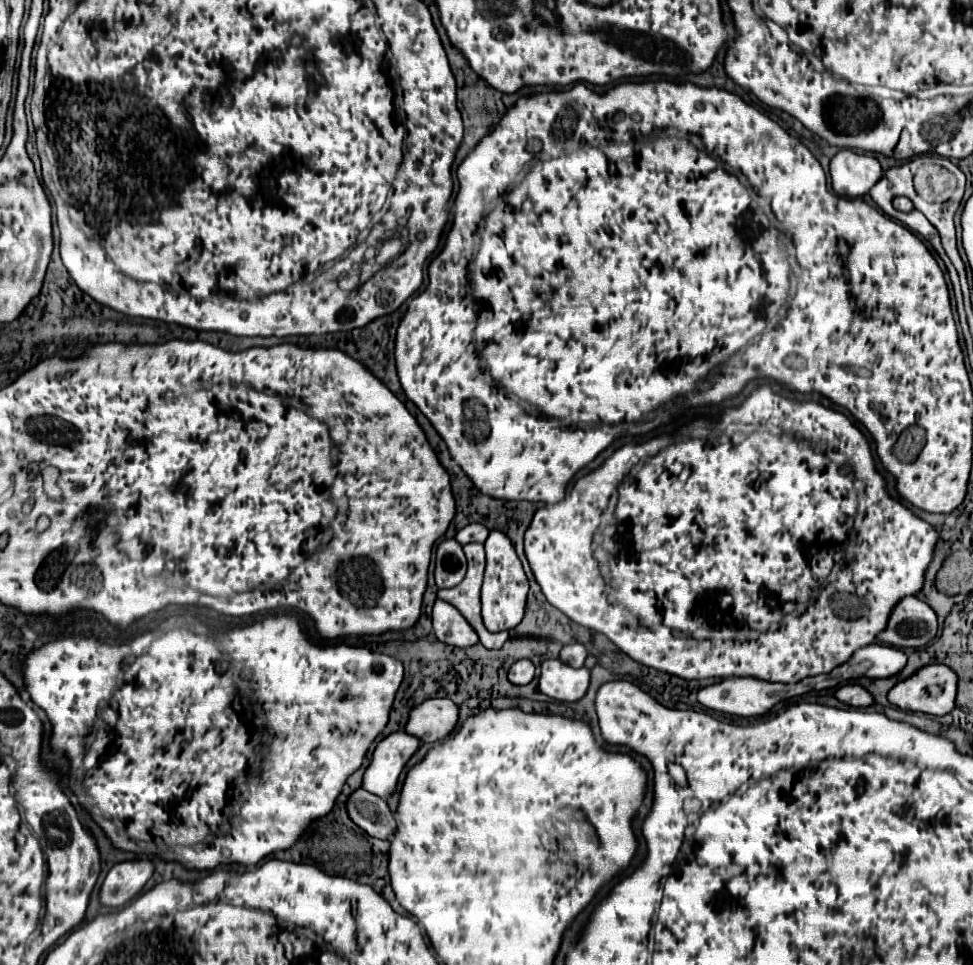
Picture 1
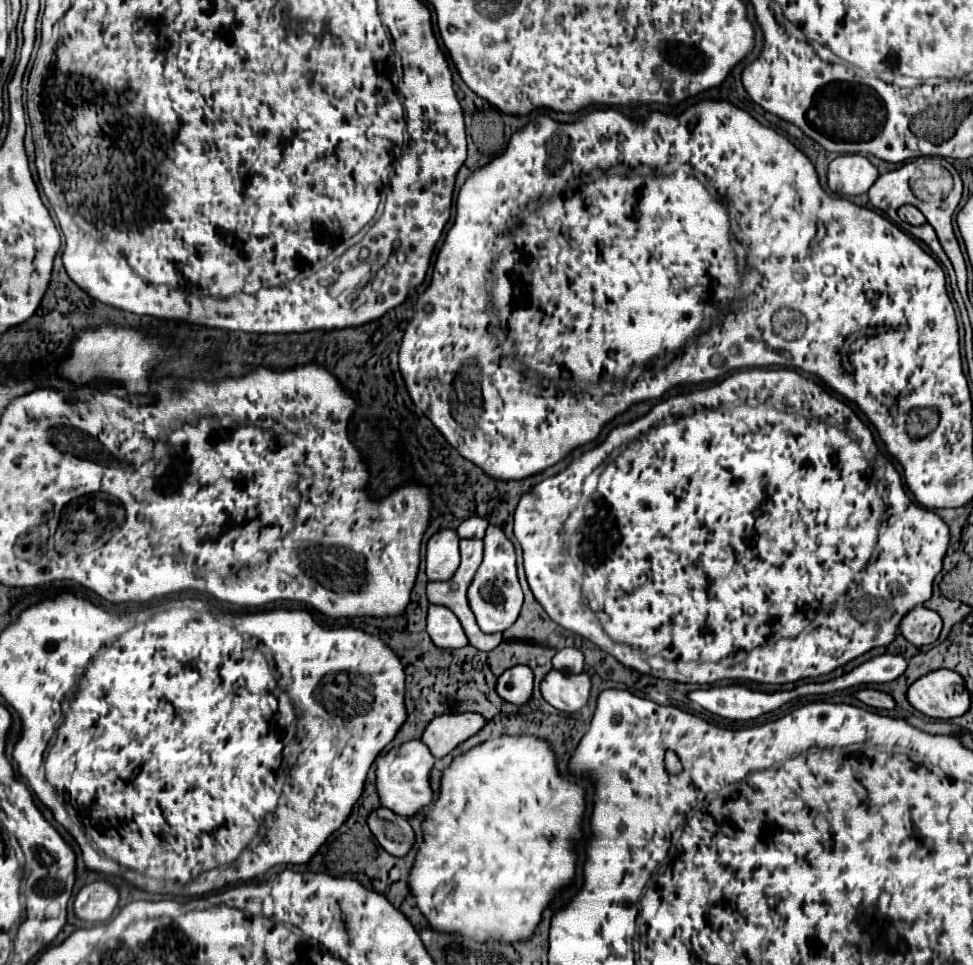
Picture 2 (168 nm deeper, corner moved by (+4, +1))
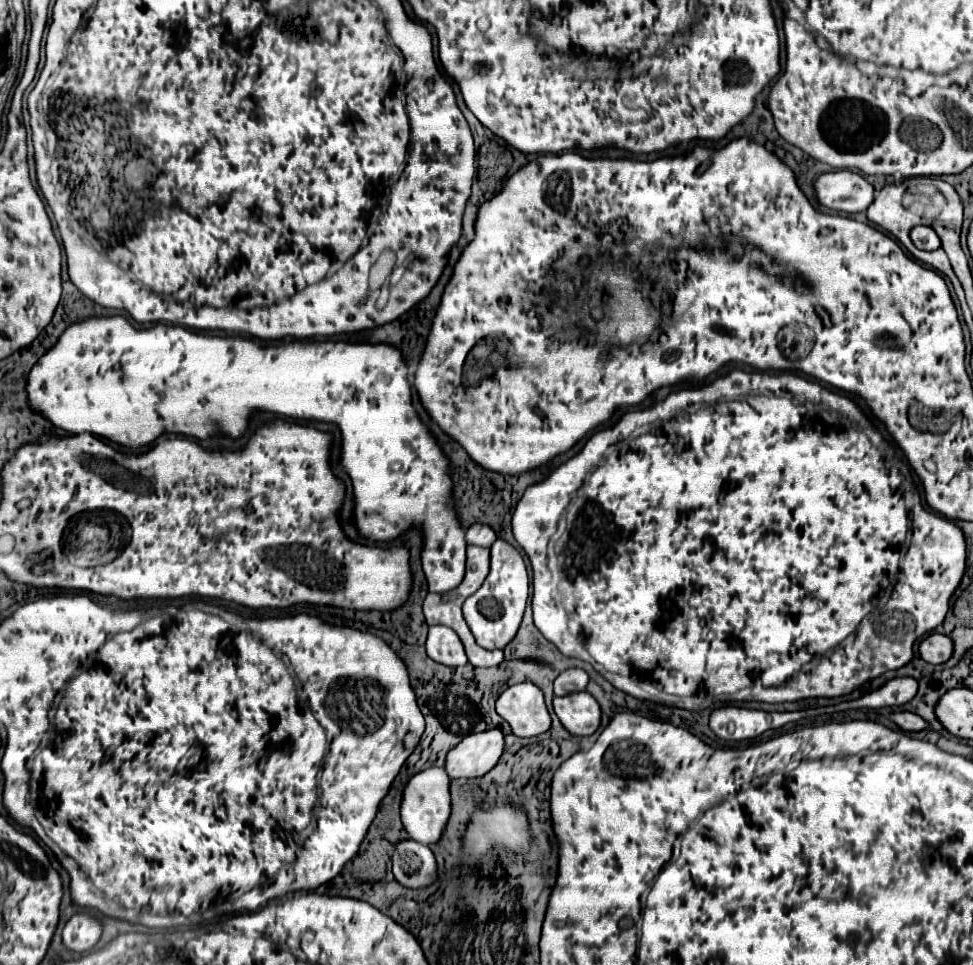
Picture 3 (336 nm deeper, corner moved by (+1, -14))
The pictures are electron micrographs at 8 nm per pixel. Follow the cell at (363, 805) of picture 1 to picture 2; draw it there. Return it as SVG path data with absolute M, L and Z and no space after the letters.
M382 807L368 817L368 827L378 843L394 857L404 857L416 843L416 835L406 817Z

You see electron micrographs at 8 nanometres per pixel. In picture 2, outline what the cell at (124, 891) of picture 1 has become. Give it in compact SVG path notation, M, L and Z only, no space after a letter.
M94 881L80 889L74 899L74 915L86 923L104 923L118 903L118 891L106 881Z

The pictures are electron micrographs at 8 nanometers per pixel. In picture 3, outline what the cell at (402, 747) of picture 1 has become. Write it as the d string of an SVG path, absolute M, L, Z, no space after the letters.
M427 768L423 772L417 772L413 778L409 778L409 782L403 788L403 796L401 796L401 822L405 832L421 844L435 844L441 834L443 828L449 820L449 812L451 812L451 796L449 796L449 776L445 774L443 768Z

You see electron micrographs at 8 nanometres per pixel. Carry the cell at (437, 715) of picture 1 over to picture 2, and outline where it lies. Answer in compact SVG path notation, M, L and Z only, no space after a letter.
M458 713L458 715L446 715L436 717L422 735L422 741L428 745L428 749L434 753L434 757L442 759L450 751L454 751L460 743L482 731L486 725L486 719L478 713Z

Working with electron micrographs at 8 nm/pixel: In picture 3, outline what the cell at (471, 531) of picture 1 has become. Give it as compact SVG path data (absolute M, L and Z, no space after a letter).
M473 524L467 530L465 540L467 540L467 544L475 544L475 546L489 548L497 540L497 536L495 536L495 532L489 526L485 526L485 524Z

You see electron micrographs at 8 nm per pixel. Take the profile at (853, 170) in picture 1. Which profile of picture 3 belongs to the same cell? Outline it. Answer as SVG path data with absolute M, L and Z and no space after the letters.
M837 170L821 174L815 180L815 192L823 206L837 212L855 214L869 208L875 188L857 172Z

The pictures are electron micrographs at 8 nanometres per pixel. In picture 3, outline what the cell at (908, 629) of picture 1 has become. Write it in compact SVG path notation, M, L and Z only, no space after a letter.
M929 634L925 640L921 640L919 644L919 654L925 662L929 664L943 664L951 658L953 654L953 642L949 636L945 634Z

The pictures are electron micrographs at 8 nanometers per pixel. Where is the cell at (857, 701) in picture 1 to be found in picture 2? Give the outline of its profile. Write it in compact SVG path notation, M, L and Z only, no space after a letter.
M862 689L862 691L858 691L858 699L864 701L866 705L870 705L870 707L876 707L876 709L894 709L896 707L892 695L876 691L876 689Z

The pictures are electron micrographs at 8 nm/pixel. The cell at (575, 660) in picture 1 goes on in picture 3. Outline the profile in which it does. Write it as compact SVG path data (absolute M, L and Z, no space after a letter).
M567 668L555 678L555 696L565 696L571 692L585 690L589 676L581 668Z

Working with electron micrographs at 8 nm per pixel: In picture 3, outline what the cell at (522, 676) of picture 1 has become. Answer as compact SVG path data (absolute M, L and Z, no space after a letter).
M521 682L507 688L497 700L497 714L509 722L515 736L531 738L551 726L543 692L533 682Z

